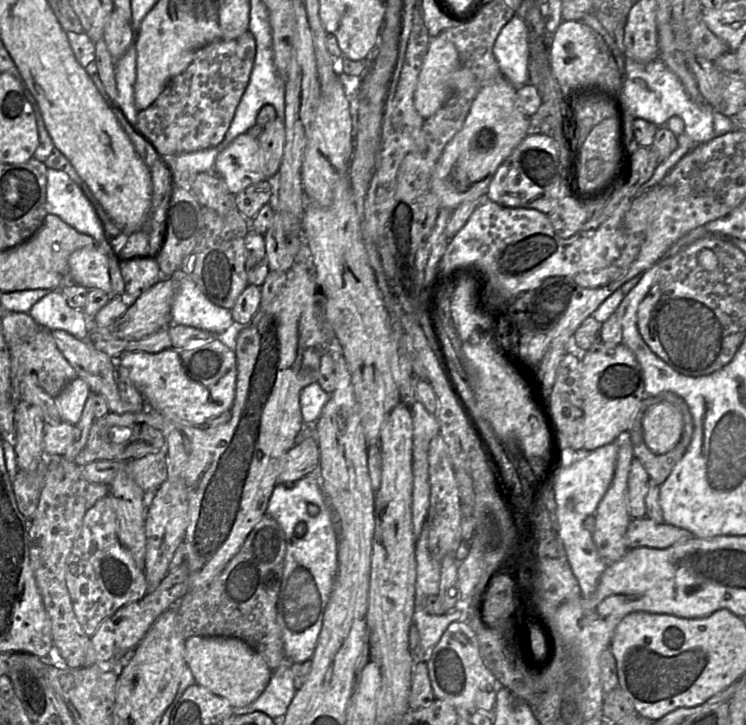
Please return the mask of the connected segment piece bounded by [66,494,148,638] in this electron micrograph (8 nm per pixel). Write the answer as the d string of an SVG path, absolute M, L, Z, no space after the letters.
M108 494L98 500L85 512L81 531L67 559L66 584L75 615L90 638L104 620L148 593L143 567L136 563L118 539L116 500L113 495Z

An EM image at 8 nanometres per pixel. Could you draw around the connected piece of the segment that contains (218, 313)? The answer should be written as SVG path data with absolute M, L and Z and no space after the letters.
M182 269L170 277L178 283L171 306L171 323L208 331L216 336L234 324L231 310L211 302Z

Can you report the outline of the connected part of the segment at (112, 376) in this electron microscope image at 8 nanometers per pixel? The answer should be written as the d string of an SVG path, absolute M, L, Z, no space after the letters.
M52 330L51 334L77 375L88 383L93 393L106 399L110 412L128 413L127 405L119 394L117 361L64 330Z

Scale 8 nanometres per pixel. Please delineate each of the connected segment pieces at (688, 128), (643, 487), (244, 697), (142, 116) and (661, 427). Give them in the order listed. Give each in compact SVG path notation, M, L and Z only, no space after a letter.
M626 57L624 65L624 81L618 92L626 112L635 118L654 123L659 128L666 125L673 116L679 116L685 123L685 133L696 143L709 142L716 137L713 127L714 109L708 105L700 105L693 101L677 75L658 57L641 63Z
M634 458L628 475L628 511L632 519L646 517L645 498L649 491L650 479L641 462Z
M190 637L185 643L185 660L195 684L228 700L234 709L255 701L266 688L272 674L264 657L245 641L235 637Z
M249 30L238 38L200 48L186 70L174 77L148 108L139 111L134 127L165 156L219 145L248 85L255 54L256 41Z
M661 401L648 409L642 428L647 447L655 454L665 454L680 442L684 420L675 405Z

